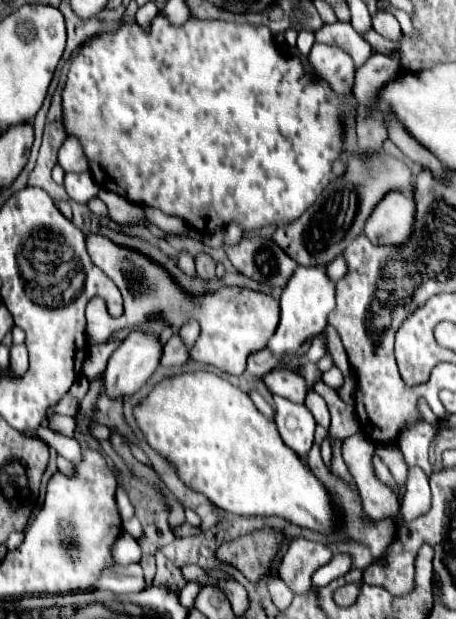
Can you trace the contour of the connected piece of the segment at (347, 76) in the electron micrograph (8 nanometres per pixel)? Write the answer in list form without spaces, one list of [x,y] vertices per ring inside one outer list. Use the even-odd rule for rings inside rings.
[[[315,43],[309,53],[309,63],[321,79],[325,79],[337,93],[343,93],[355,79],[355,65],[347,51],[331,45]]]

